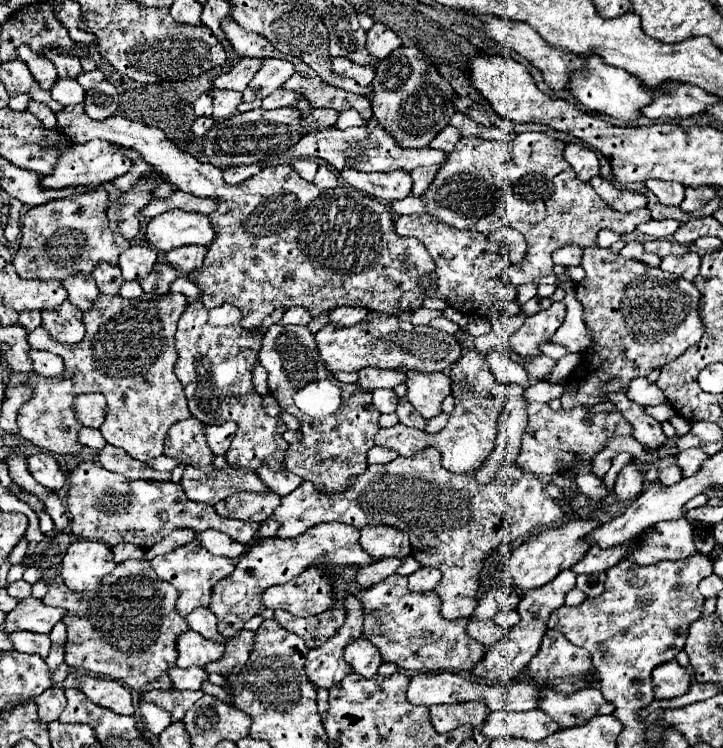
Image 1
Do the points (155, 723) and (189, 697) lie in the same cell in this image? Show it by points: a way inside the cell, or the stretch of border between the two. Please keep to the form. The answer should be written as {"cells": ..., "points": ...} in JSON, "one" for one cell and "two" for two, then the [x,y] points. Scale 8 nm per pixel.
{"cells":"two","points":[[141,700],[153,702],[154,704],[160,705],[162,708],[164,708],[164,710],[167,710],[171,714],[173,721]]}

